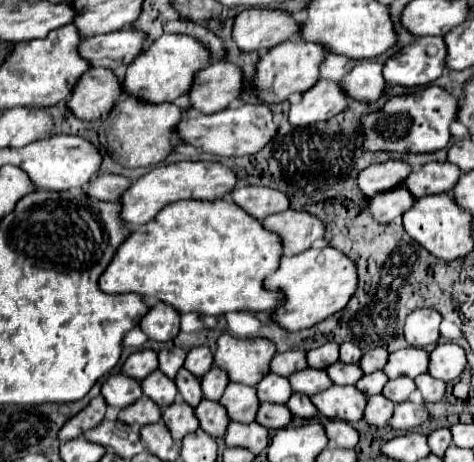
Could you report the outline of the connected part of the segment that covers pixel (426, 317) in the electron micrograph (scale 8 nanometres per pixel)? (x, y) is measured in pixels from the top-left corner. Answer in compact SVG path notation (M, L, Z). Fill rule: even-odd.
M416 309L406 317L404 337L412 347L426 347L438 343L442 315L436 309Z

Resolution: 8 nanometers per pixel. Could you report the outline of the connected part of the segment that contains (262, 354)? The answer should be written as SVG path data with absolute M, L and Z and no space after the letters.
M224 333L224 335L218 337L218 349L216 349L216 355L214 355L214 363L228 371L230 381L244 383L244 385L258 385L258 381L262 381L262 377L268 375L270 361L272 361L274 353L276 353L274 341L266 341L264 337L236 339L236 337Z

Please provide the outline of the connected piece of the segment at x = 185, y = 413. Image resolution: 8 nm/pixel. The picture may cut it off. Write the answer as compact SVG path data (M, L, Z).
M176 401L162 411L162 419L168 425L174 441L182 441L188 433L196 431L198 419L194 417L194 407L186 405L186 401Z

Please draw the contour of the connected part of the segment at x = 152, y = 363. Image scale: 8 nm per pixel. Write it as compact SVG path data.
M142 349L132 353L126 363L124 363L124 373L130 375L132 379L142 381L144 377L148 377L152 371L158 369L158 353L152 349Z

